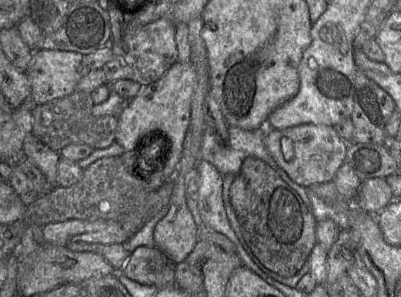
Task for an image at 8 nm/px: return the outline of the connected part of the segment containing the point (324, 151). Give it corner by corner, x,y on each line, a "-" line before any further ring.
300,124
280,130
269,128
264,143
277,165
295,183
306,188
318,183
332,181
346,160
349,146
338,135
333,126
315,124

